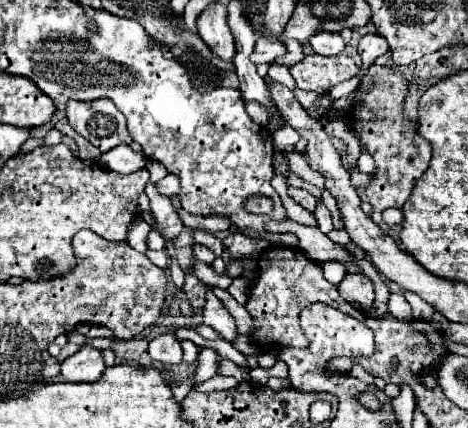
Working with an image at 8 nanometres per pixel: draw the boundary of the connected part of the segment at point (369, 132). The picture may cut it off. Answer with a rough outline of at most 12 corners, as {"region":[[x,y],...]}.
{"region":[[372,65],[350,129],[376,161],[372,221],[402,207],[430,161],[402,115],[406,81]]}

